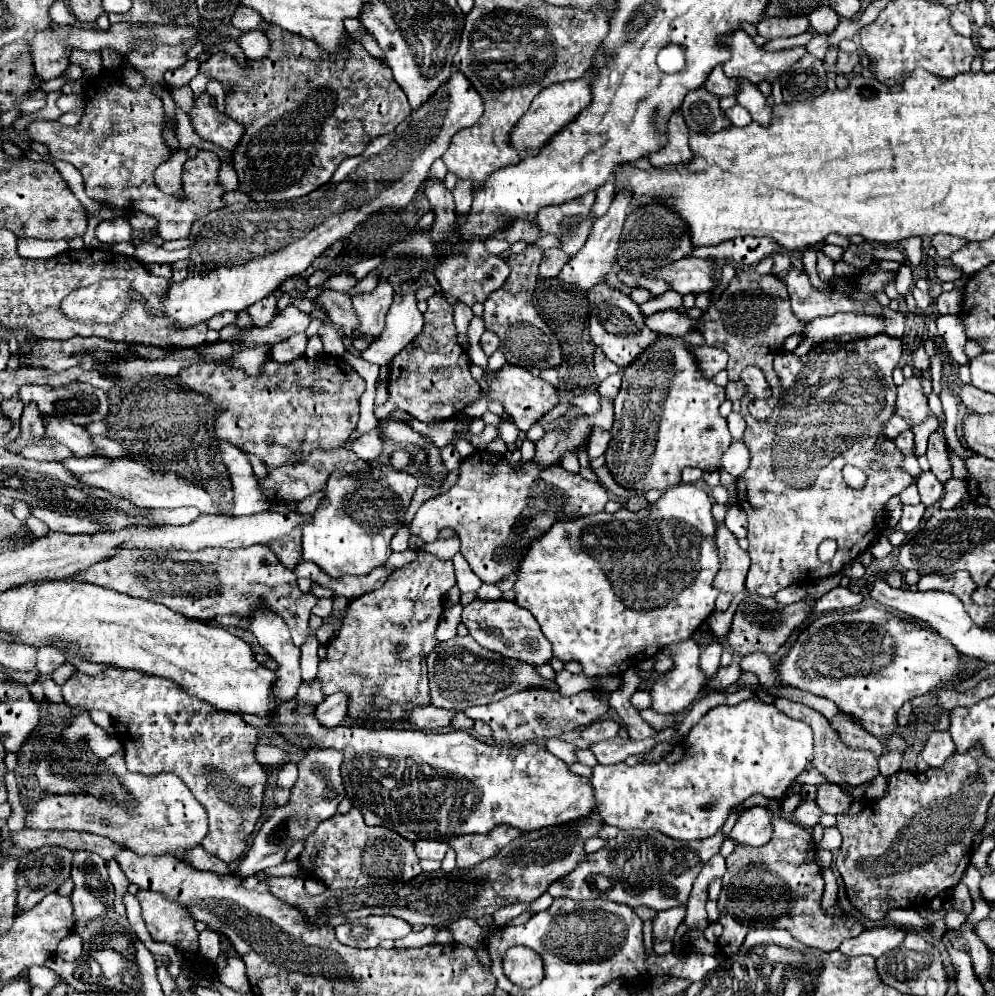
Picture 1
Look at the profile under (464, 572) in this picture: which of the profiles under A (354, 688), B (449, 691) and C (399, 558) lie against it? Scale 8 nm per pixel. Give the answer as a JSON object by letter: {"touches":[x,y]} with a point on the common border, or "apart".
{"A":{"touches":[454,571]},"B":"apart","C":"apart"}

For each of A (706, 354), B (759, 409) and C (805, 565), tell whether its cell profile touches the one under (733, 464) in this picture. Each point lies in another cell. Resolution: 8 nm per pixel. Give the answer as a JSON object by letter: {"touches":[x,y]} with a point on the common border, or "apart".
{"A":"apart","B":"apart","C":{"touches":[749,456]}}

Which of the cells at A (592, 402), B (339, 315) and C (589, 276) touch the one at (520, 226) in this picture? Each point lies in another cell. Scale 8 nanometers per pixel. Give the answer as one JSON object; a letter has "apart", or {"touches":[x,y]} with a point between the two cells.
{"A":"apart","B":"apart","C":"apart"}

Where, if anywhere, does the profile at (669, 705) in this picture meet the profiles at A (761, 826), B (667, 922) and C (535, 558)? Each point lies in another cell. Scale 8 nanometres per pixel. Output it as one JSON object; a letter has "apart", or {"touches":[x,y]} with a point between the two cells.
{"A":"apart","B":"apart","C":{"touches":[676,642]}}

